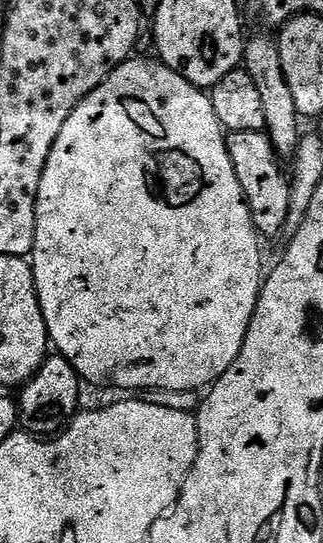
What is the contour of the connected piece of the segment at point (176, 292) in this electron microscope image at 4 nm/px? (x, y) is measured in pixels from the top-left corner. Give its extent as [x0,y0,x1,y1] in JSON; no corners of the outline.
[31,57,263,393]

